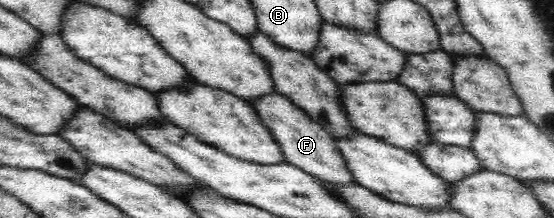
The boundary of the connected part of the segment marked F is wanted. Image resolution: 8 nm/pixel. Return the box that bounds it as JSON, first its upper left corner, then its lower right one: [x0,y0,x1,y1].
[251,91,356,185]

